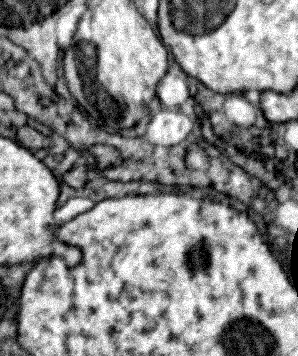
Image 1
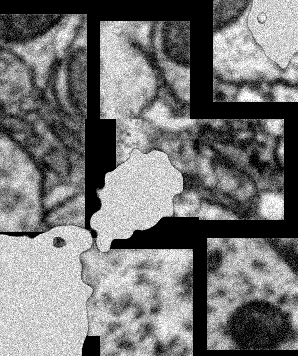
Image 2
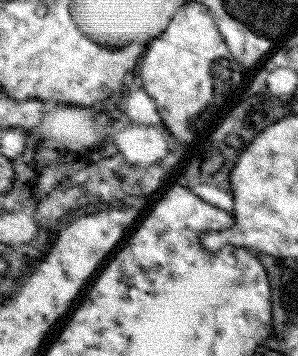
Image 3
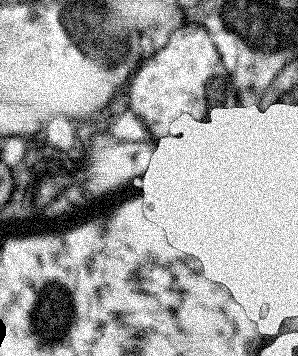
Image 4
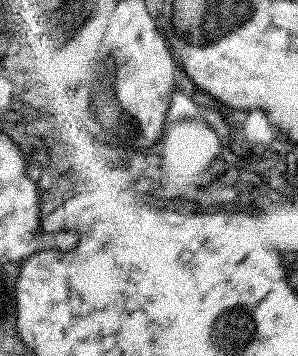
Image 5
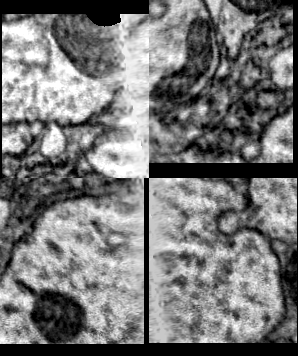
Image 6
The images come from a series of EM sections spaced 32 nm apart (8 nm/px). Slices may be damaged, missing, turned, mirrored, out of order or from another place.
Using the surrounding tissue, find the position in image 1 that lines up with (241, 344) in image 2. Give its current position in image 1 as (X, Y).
(230, 355)

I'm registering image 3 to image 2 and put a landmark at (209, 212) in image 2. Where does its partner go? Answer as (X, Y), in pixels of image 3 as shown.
(95, 225)

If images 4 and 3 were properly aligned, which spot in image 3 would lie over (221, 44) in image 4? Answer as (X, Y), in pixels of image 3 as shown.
(223, 29)

